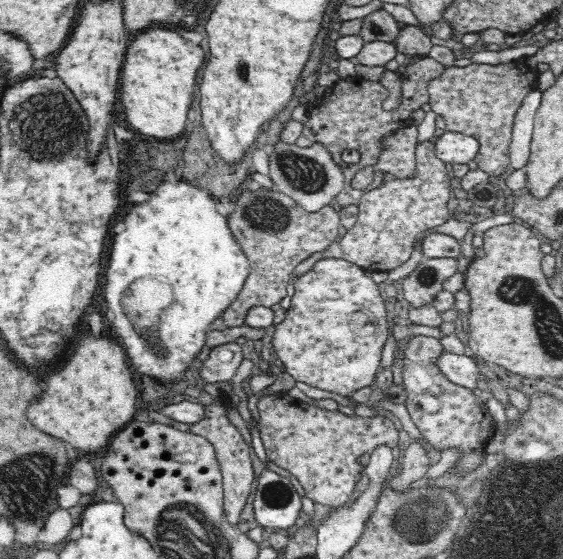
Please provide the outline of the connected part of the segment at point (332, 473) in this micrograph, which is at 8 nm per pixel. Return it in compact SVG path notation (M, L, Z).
M287 392L260 398L257 403L260 415L257 424L267 457L279 467L287 469L302 485L309 499L328 505L329 508L337 508L351 497L357 481L364 473L364 467L359 463L362 453L371 452L377 444L387 444L392 448L399 443L399 429L391 419L385 416L371 419L351 418L340 411L331 412L309 407L306 402L290 397Z

